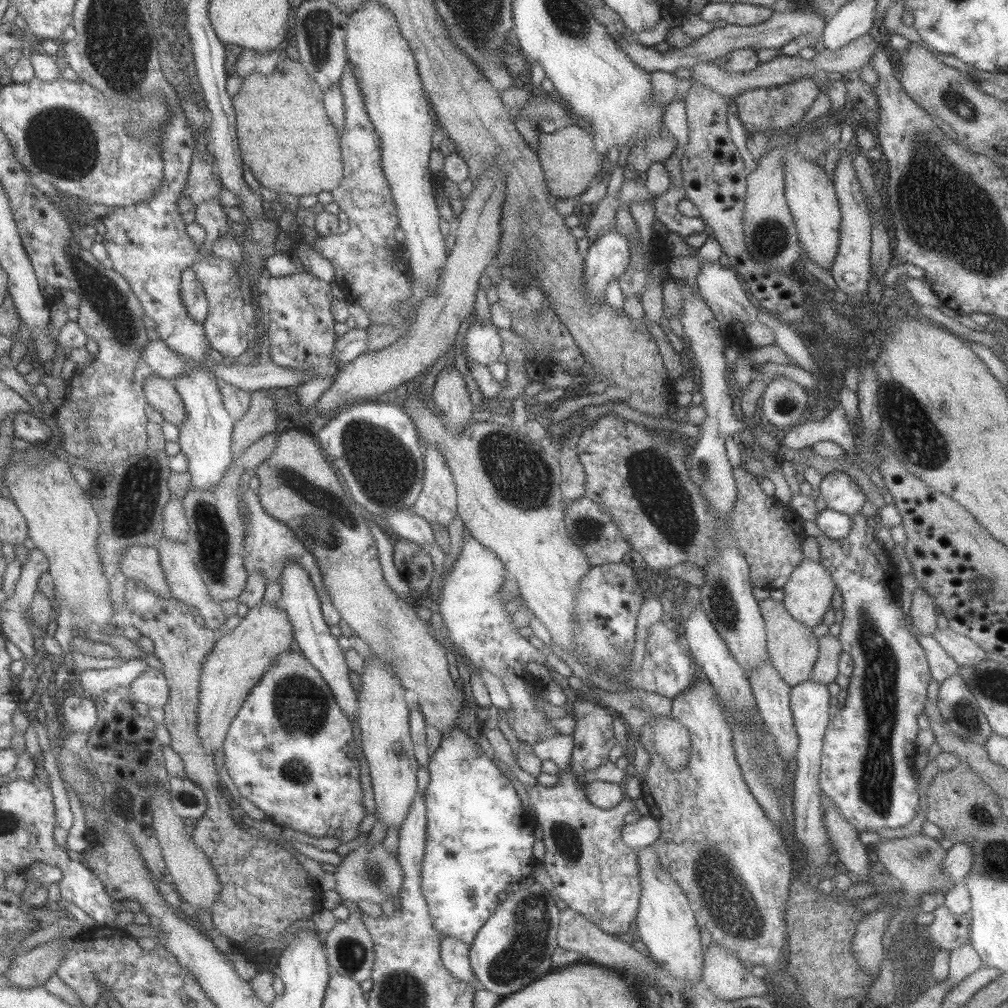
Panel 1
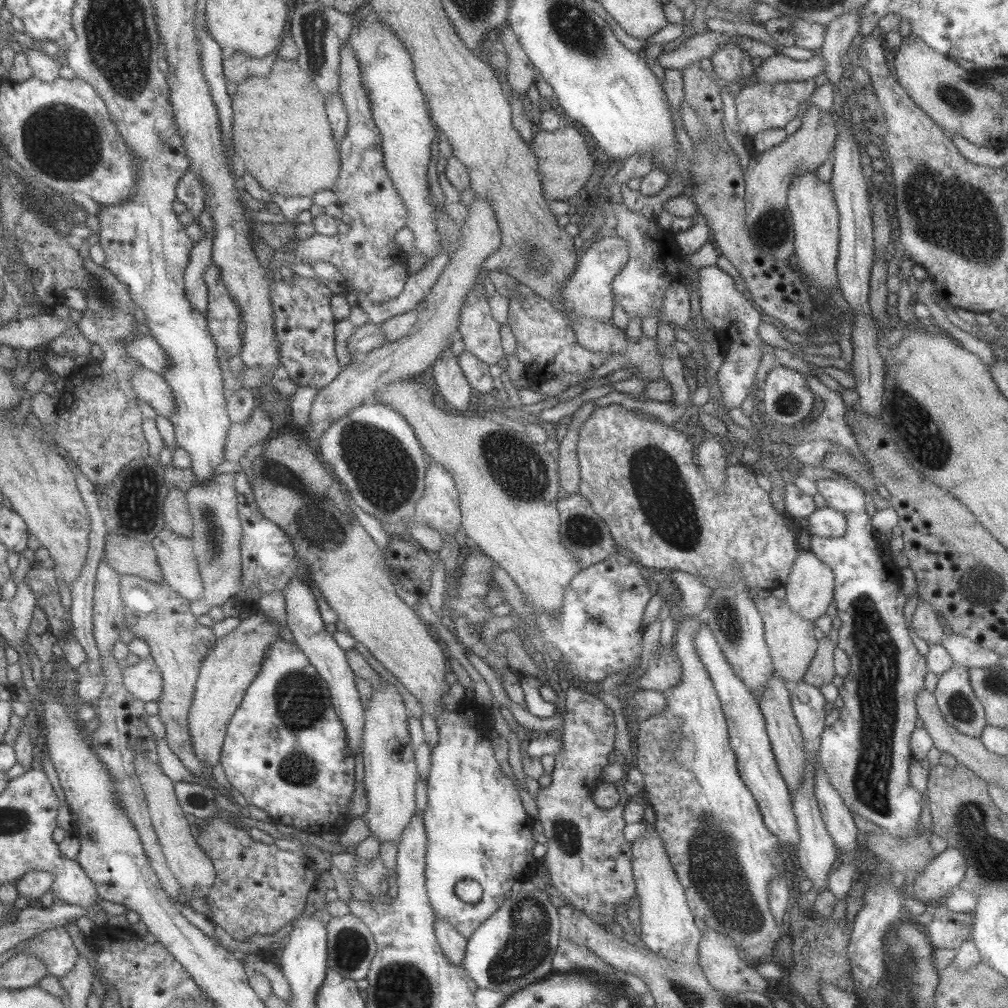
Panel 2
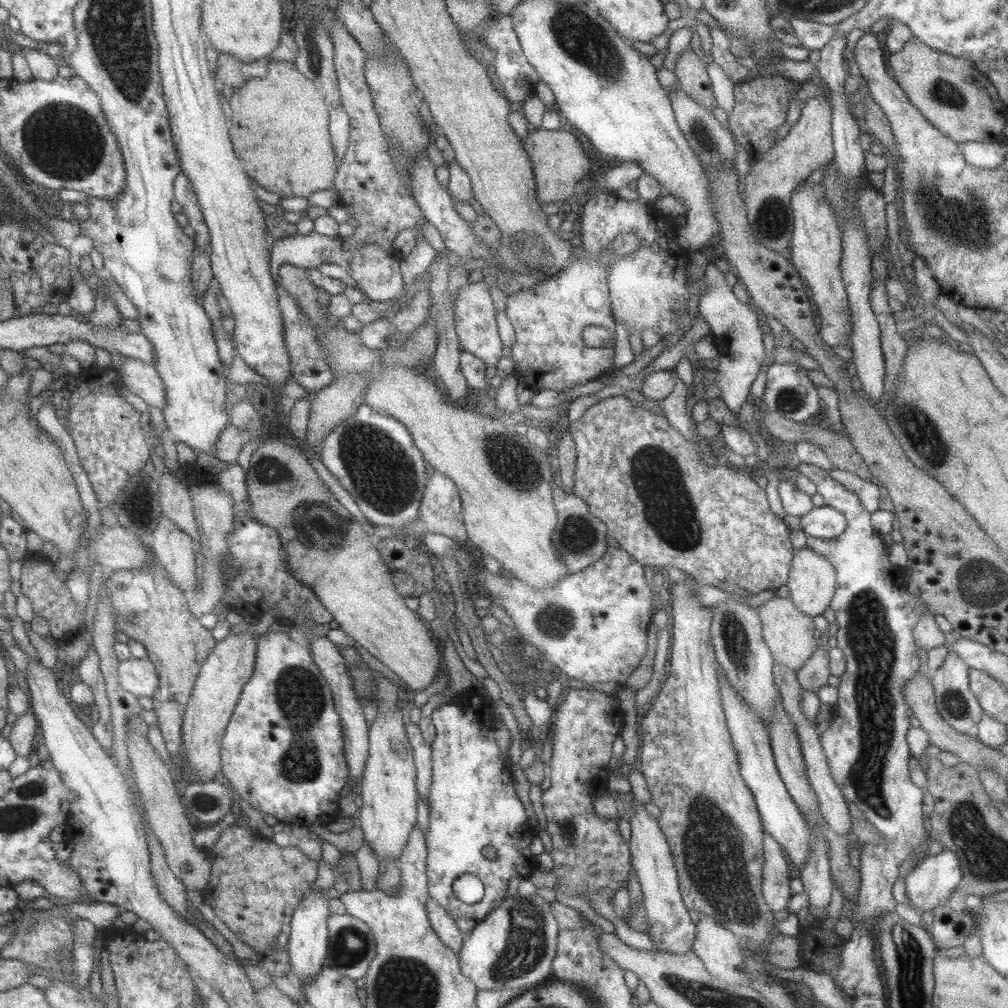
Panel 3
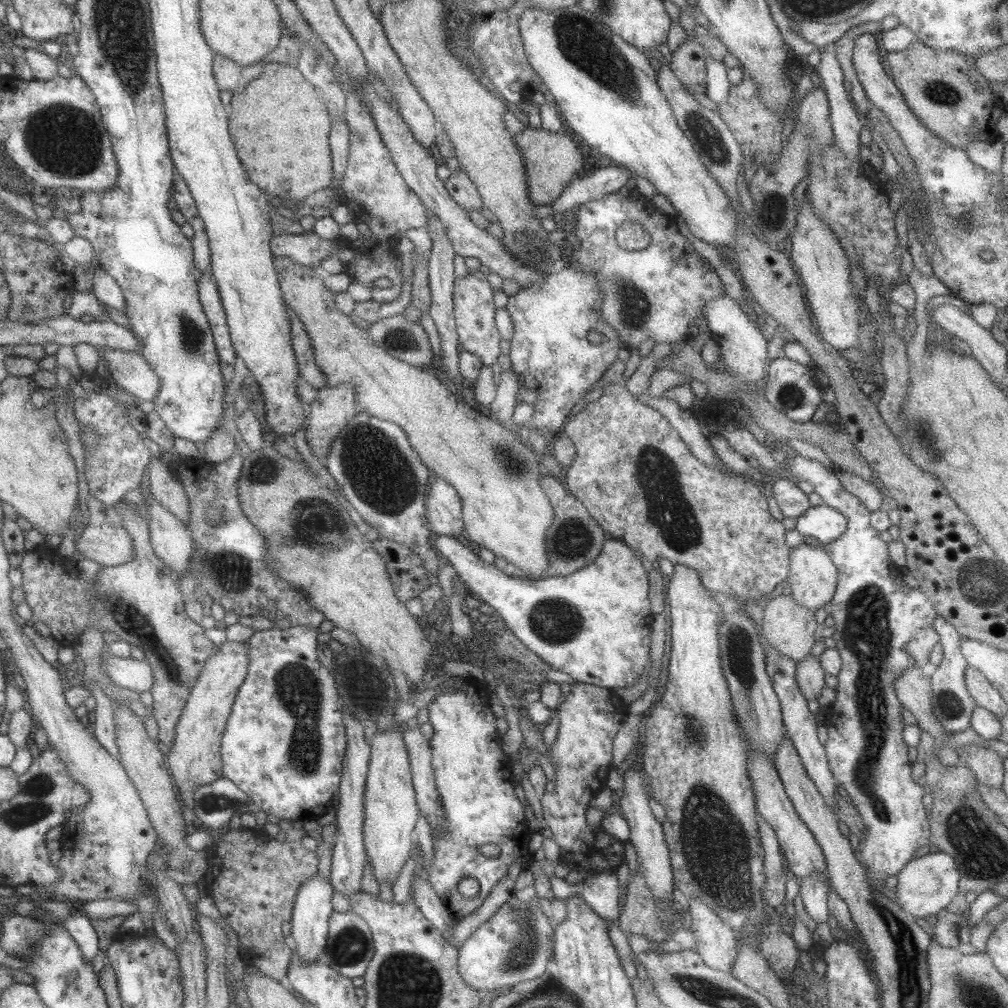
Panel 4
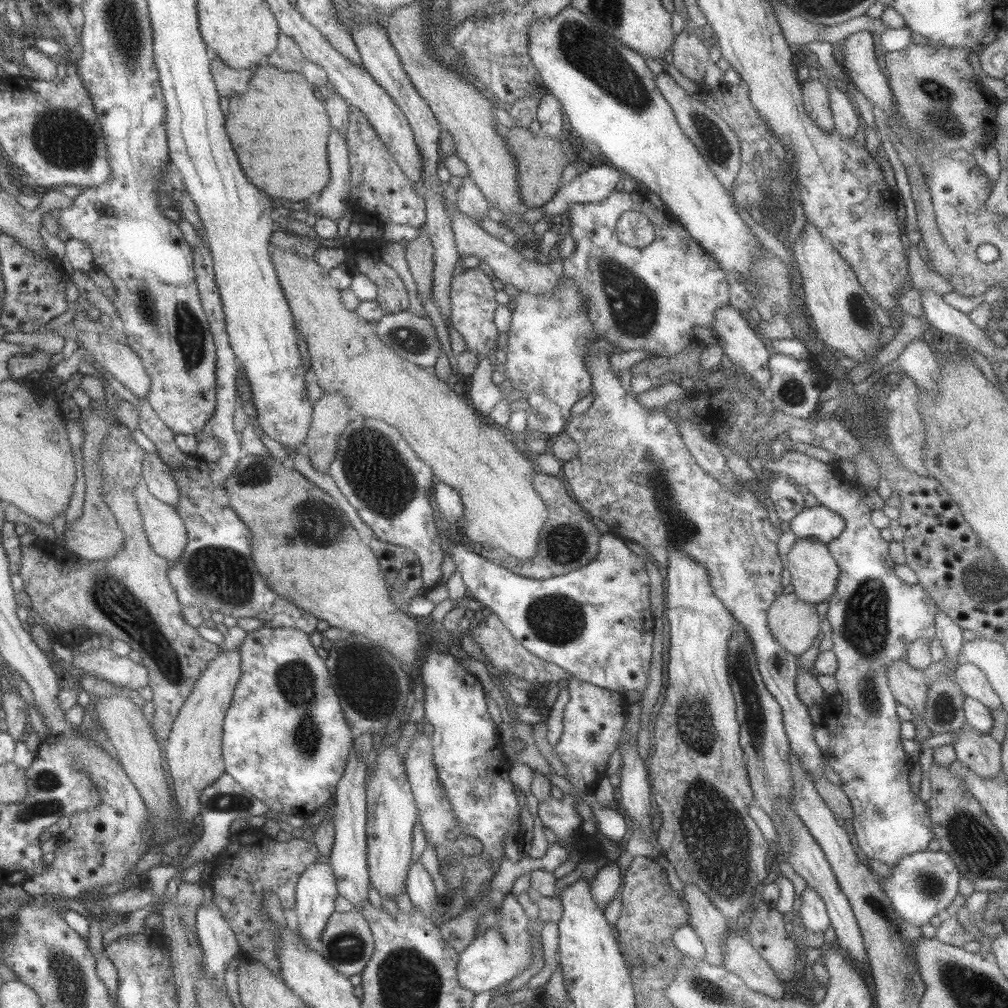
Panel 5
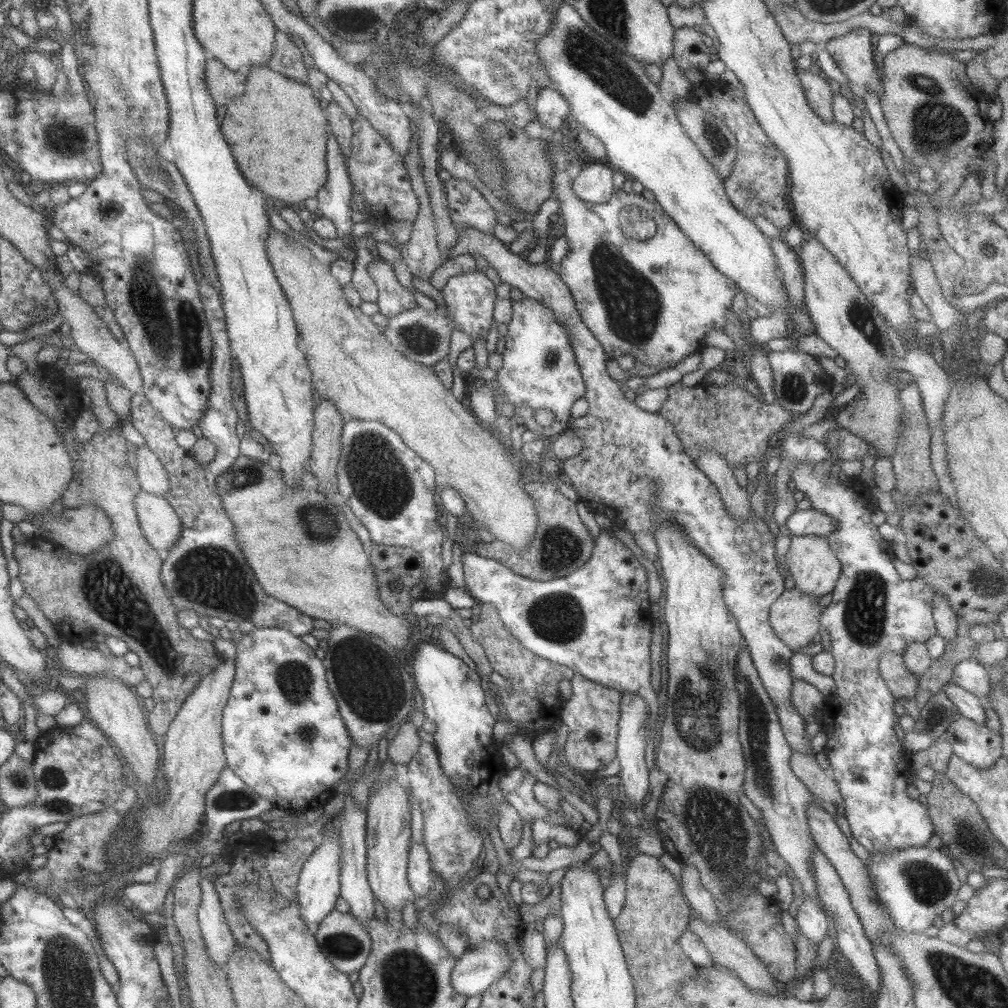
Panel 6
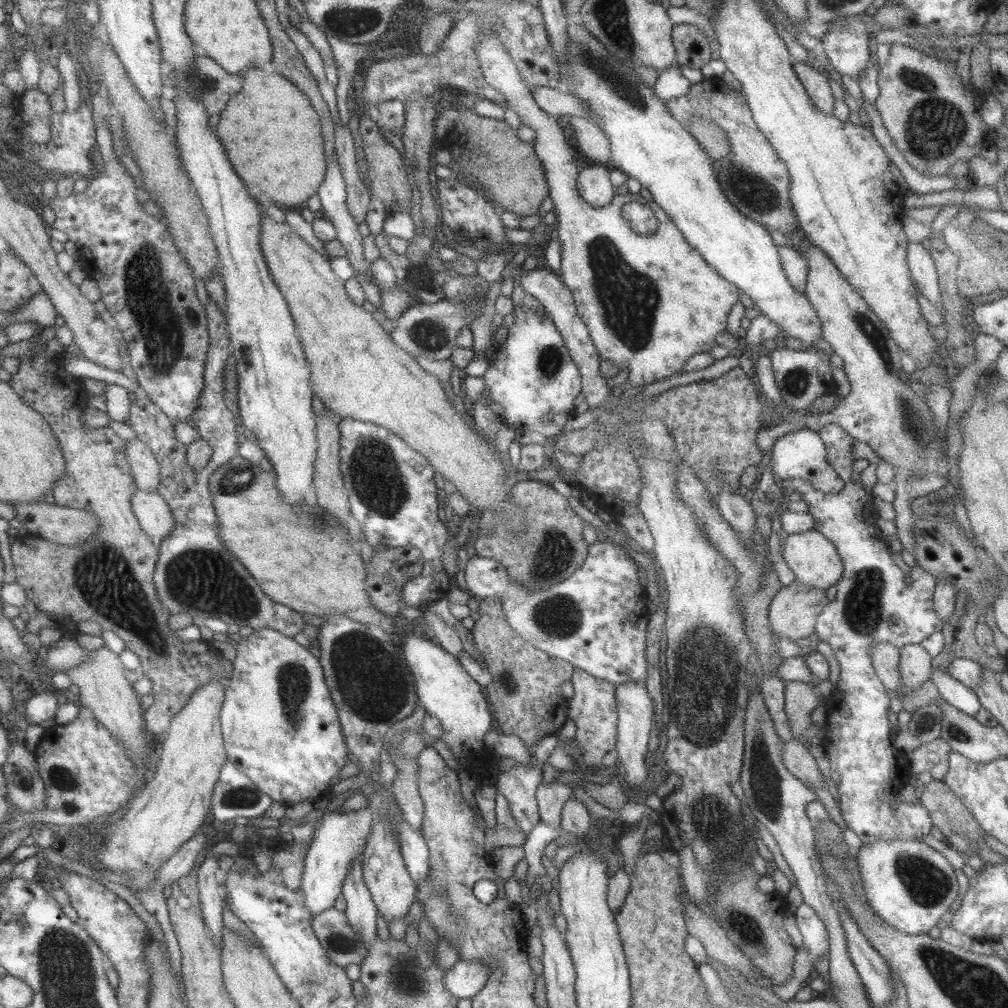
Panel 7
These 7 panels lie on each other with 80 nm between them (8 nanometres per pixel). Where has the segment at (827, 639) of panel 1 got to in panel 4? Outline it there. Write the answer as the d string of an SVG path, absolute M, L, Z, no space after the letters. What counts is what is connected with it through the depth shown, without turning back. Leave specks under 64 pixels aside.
M807 656L796 663L795 679L805 700L819 698L825 687L825 673L821 670L818 656Z

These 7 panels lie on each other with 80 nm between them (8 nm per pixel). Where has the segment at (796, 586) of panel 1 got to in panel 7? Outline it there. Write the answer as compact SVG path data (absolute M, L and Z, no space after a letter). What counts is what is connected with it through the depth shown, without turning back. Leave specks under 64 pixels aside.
M815 530L789 534L785 538L782 558L801 584L824 591L841 578L842 560L833 544Z

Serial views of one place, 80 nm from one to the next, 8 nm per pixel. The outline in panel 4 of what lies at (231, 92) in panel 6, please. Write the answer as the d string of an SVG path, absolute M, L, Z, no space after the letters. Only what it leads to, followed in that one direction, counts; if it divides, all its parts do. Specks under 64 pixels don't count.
M215 55L212 61L212 74L219 90L241 90L250 80L263 72L263 62L254 63L249 67L241 67L233 61Z

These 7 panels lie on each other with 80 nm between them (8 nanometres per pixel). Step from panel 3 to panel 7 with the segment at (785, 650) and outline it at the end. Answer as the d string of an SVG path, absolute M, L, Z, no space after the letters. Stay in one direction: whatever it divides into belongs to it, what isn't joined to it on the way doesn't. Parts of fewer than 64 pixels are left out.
M797 579L791 581L787 586L780 586L773 595L768 606L768 623L771 630L778 635L787 637L795 642L798 638L805 638L814 632L814 624L817 615L828 603L825 591L820 588L813 588L801 584Z

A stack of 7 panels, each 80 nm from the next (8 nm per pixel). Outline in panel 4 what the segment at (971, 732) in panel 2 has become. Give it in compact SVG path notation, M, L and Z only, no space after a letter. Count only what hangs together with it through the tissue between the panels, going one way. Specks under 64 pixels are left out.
M936 615L931 625L932 629L939 635L938 643L942 648L942 659L936 665L936 671L929 677L932 691L930 708L932 708L932 715L935 717L935 720L938 720L938 723L947 732L957 732L967 728L971 711L976 705L976 702L971 698L965 687L963 673L968 664L965 662L960 651L963 636L942 616Z

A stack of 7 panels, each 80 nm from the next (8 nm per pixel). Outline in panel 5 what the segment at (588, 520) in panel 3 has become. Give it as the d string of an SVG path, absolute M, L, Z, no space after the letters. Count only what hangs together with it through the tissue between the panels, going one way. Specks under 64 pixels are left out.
M538 474L533 480L533 490L543 502L546 510L546 522L540 528L539 540L535 556L528 561L518 561L511 558L505 550L490 547L490 550L479 550L479 555L499 566L507 568L515 574L535 580L545 580L561 574L567 574L580 566L585 566L590 560L596 557L597 546L601 534L599 530L587 521L582 515L582 508L575 498L567 494L563 484L549 474Z

